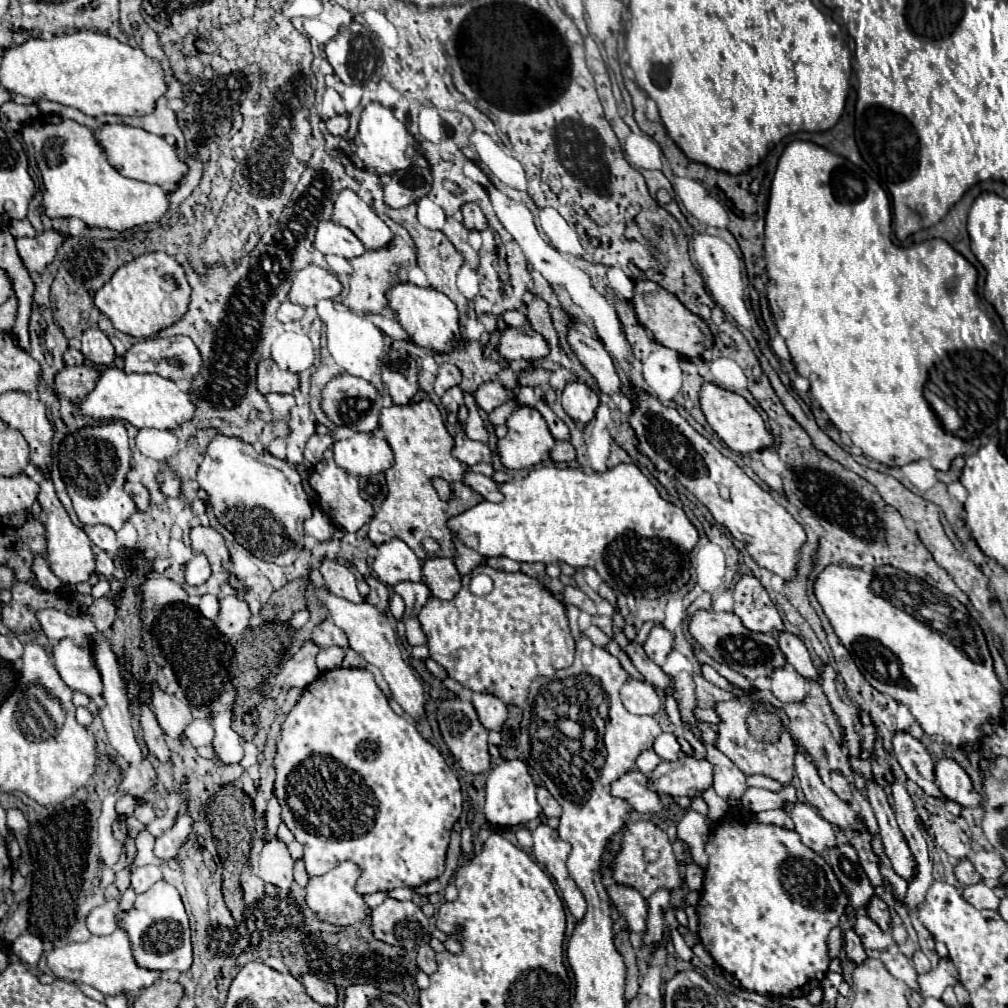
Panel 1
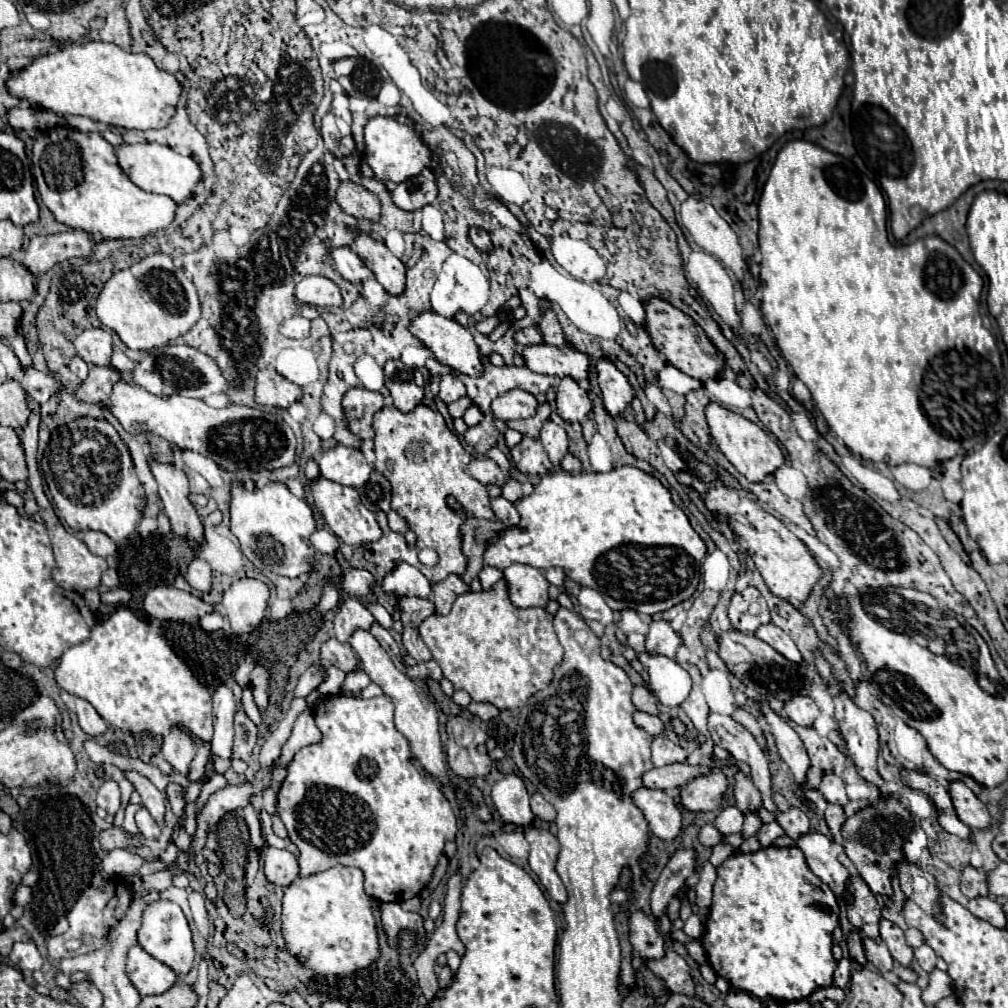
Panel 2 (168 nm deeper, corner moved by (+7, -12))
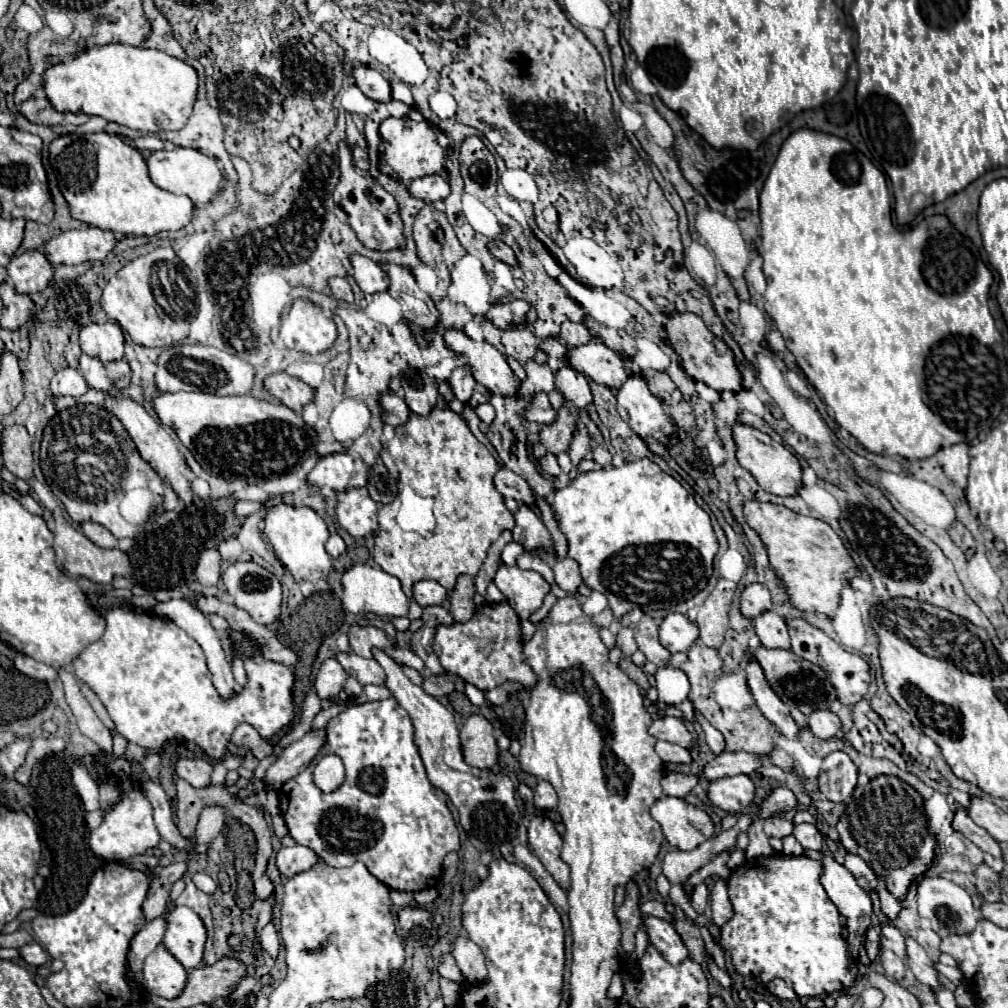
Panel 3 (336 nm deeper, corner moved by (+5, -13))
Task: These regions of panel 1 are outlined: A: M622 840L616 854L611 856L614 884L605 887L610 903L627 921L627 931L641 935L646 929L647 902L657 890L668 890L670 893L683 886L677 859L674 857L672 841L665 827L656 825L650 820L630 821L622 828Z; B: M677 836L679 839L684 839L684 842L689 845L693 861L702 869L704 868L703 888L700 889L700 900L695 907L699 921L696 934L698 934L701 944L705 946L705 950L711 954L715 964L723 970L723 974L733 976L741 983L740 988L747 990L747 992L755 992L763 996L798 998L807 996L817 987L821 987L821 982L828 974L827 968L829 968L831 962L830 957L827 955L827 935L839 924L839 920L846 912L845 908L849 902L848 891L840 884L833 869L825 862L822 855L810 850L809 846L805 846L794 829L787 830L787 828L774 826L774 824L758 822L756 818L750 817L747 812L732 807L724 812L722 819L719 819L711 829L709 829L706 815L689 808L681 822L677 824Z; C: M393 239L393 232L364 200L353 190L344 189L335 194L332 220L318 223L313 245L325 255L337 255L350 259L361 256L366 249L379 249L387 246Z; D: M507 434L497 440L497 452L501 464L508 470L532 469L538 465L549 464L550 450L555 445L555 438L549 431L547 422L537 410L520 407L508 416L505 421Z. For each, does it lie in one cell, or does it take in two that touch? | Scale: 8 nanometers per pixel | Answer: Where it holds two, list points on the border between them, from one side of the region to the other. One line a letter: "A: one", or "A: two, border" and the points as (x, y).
A: two, border (614, 883), (631, 885), (645, 899)
B: two, border (710, 829), (703, 847), (707, 856), (704, 867)
C: two, border (331, 220), (344, 225), (362, 243), (365, 249)
D: one

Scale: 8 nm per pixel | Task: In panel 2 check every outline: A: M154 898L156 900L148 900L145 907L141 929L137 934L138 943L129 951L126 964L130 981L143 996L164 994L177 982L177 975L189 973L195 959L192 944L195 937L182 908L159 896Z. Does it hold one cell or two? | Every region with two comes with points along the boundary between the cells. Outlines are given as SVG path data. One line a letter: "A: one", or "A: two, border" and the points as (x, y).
A: two, border (138, 943), (154, 957), (163, 961), (176, 975)

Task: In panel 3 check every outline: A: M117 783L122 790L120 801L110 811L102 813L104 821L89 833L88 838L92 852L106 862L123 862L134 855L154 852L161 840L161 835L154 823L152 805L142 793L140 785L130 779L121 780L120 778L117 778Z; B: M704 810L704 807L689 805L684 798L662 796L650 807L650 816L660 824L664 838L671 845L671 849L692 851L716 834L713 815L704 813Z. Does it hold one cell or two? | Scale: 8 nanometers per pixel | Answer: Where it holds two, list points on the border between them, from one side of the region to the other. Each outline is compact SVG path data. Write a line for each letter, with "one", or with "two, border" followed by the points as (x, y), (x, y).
A: one
B: one

